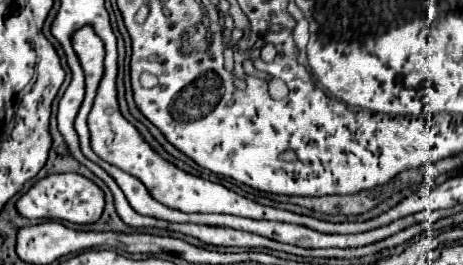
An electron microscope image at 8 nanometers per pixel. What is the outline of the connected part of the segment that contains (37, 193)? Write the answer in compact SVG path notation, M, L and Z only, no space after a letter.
M51 174L39 180L27 194L17 202L17 210L25 218L49 218L49 220L67 220L73 224L91 224L97 222L105 208L103 190L81 174Z

